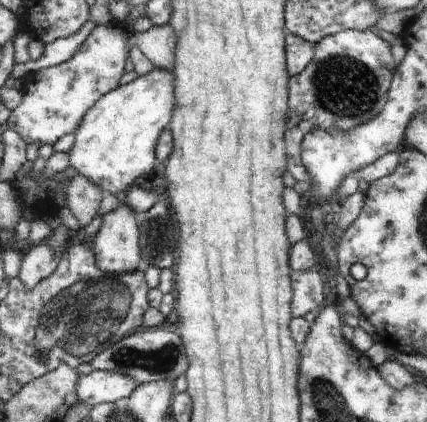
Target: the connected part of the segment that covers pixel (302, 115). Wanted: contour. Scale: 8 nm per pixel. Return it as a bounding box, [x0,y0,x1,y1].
[285,30,396,183]

